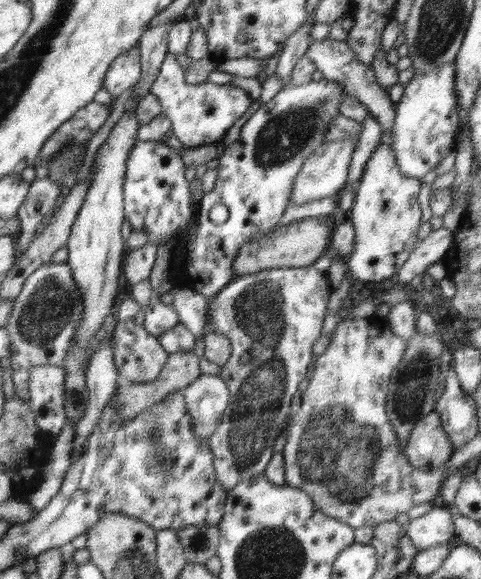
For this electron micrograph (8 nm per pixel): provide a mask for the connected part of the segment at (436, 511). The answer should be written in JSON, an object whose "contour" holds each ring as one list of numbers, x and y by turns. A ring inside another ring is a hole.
{"contour":[[441,502,432,506,428,513,418,519,412,519,406,527,406,535,417,550,424,550,434,545,454,544,454,523,450,506]]}

